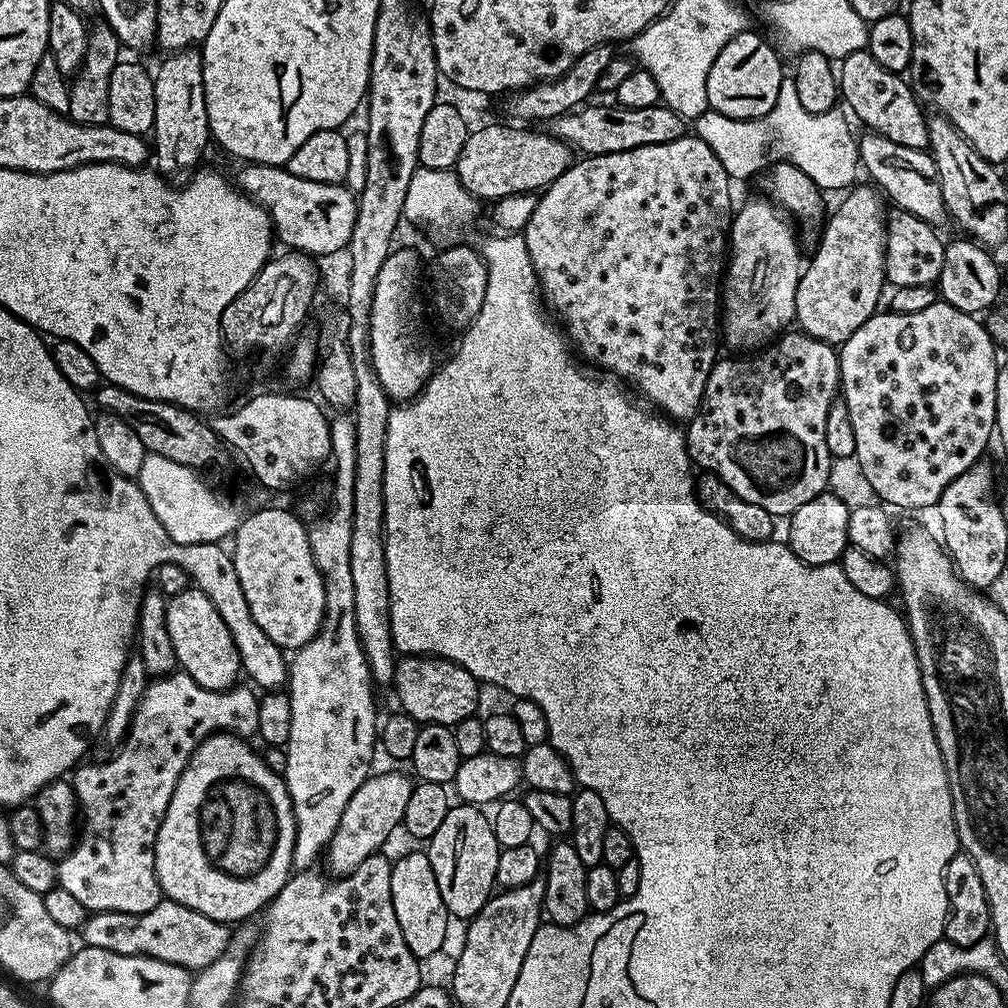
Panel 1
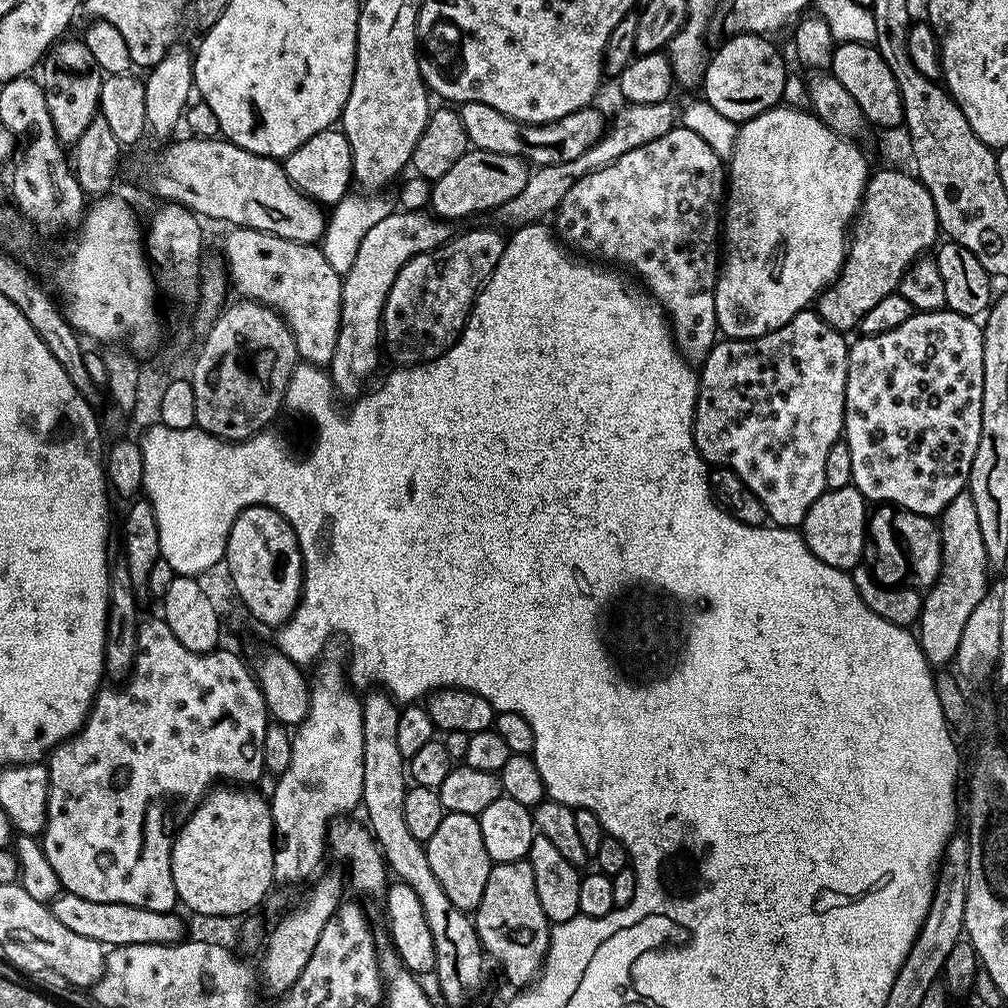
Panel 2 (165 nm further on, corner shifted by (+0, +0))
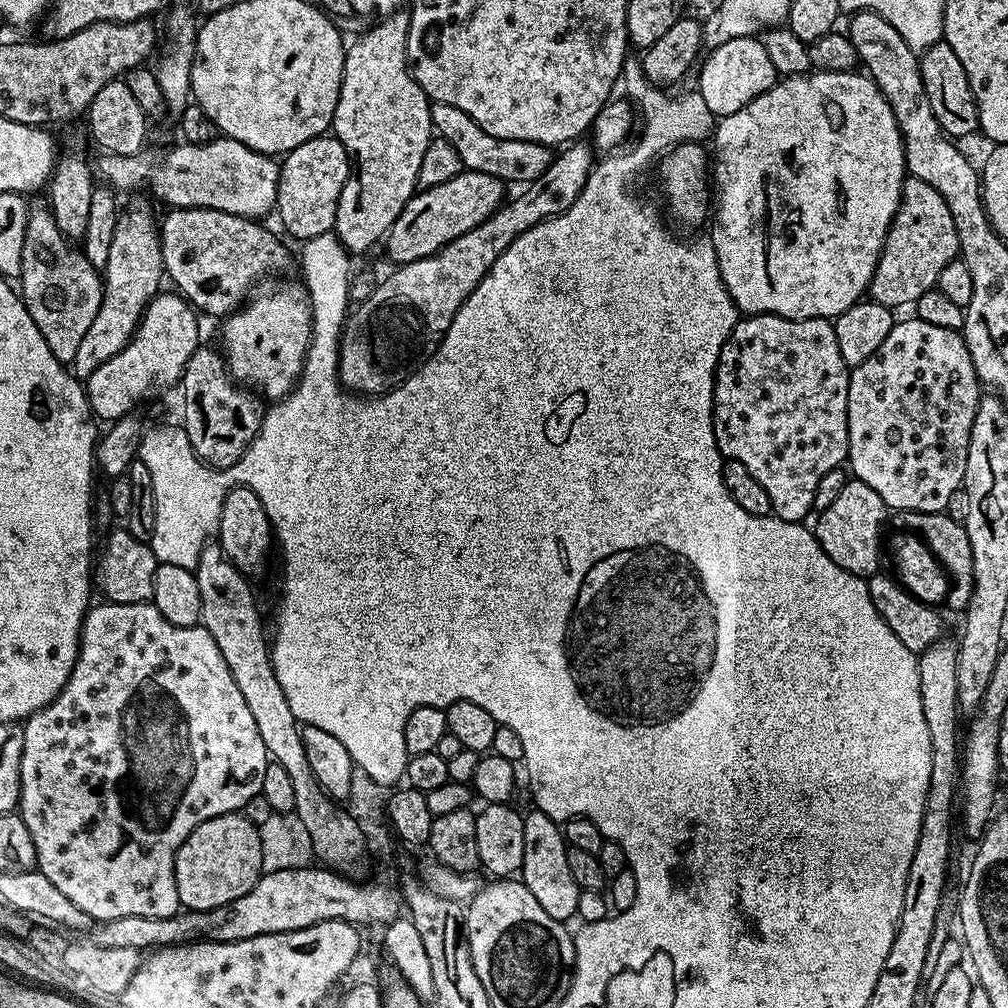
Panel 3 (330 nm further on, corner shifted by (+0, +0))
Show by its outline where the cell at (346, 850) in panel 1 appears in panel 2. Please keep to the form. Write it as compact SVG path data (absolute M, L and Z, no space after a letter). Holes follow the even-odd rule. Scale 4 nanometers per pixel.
M328 872L308 892L308 897L293 910L289 916L284 917L276 924L276 929L268 936L268 945L264 948L264 957L258 964L258 980L268 992L274 996L283 995L290 991L294 982L306 970L306 962L310 962L310 954L314 954L314 946L318 946L318 937L321 936L326 922L339 910L345 899L344 888L346 880L343 875L336 872Z

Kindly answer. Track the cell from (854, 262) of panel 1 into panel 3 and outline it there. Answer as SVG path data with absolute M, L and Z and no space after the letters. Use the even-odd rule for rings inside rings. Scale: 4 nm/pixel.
M908 176L904 181L904 189L900 191L900 205L884 239L878 266L874 270L871 282L868 283L867 295L893 310L899 310L903 304L915 305L916 300L922 298L922 294L933 291L939 285L942 269L951 260L957 259L959 250L958 230L954 230L954 218L942 194L938 194L934 186L922 182L922 178Z

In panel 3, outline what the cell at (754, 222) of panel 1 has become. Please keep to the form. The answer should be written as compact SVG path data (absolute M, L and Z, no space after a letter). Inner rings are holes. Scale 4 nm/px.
M816 70L811 74L781 79L773 88L766 90L746 106L742 106L742 110L723 117L717 123L710 140L710 156L712 159L710 176L715 188L714 219L711 221L713 224L710 239L718 258L718 270L722 282L741 313L750 316L781 316L791 320L835 318L850 310L850 306L860 303L868 291L868 283L871 282L874 270L878 266L880 251L884 245L888 227L891 226L894 214L900 205L900 191L904 189L906 179L904 143L900 137L898 122L894 122L894 110L890 110L890 102L886 102L882 90L878 90L871 76L860 70L851 72ZM827 100L840 108L860 108L860 113L856 116L856 128L835 128L828 121L828 112L824 109L824 103Z

